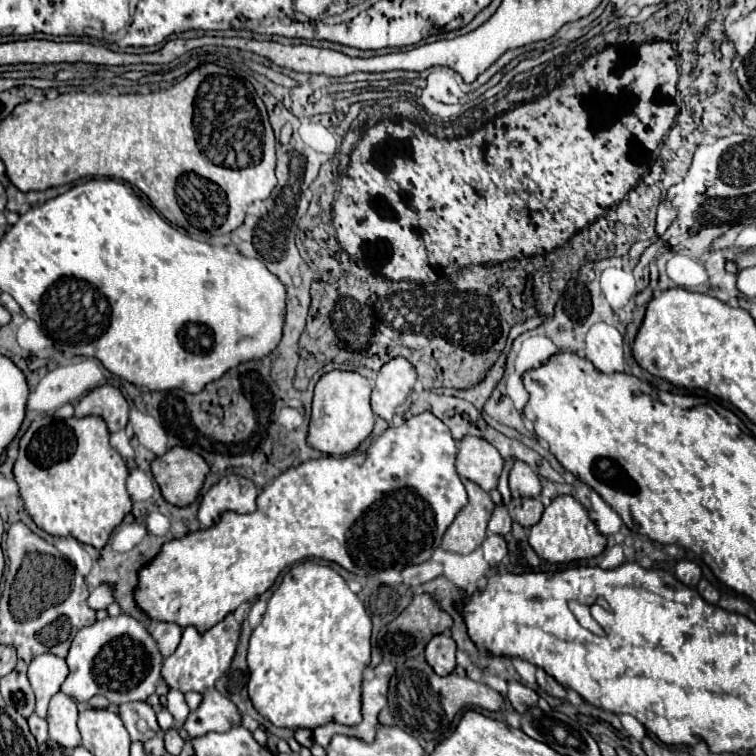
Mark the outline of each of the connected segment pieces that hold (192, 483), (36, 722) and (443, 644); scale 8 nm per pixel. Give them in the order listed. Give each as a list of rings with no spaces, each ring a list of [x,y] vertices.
[[[173,447],[151,463],[151,471],[165,501],[187,507],[197,499],[209,473],[209,465],[191,449]]]
[[[31,715],[29,717],[29,729],[31,729],[31,733],[35,735],[35,739],[37,739],[37,743],[45,743],[47,741],[47,721],[45,719],[41,719],[39,715]]]
[[[435,635],[425,649],[425,659],[437,675],[449,675],[455,669],[455,651],[457,645],[449,635]]]

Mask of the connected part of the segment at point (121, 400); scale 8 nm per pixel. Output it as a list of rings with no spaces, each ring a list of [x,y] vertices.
[[[101,385],[101,387],[89,391],[75,405],[75,415],[77,417],[87,417],[87,415],[103,417],[109,431],[115,433],[115,431],[125,429],[125,425],[129,421],[129,405],[117,387]]]

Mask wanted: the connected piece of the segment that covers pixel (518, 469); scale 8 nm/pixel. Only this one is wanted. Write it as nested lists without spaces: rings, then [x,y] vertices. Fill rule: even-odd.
[[[515,461],[509,471],[509,489],[513,497],[539,497],[541,495],[541,479],[533,469],[523,463]]]

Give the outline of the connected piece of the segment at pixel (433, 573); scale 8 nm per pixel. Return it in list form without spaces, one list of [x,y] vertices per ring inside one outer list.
[[[425,561],[421,565],[413,565],[413,567],[403,569],[403,583],[409,587],[423,585],[431,579],[437,579],[439,575],[443,575],[443,565],[437,561]]]

